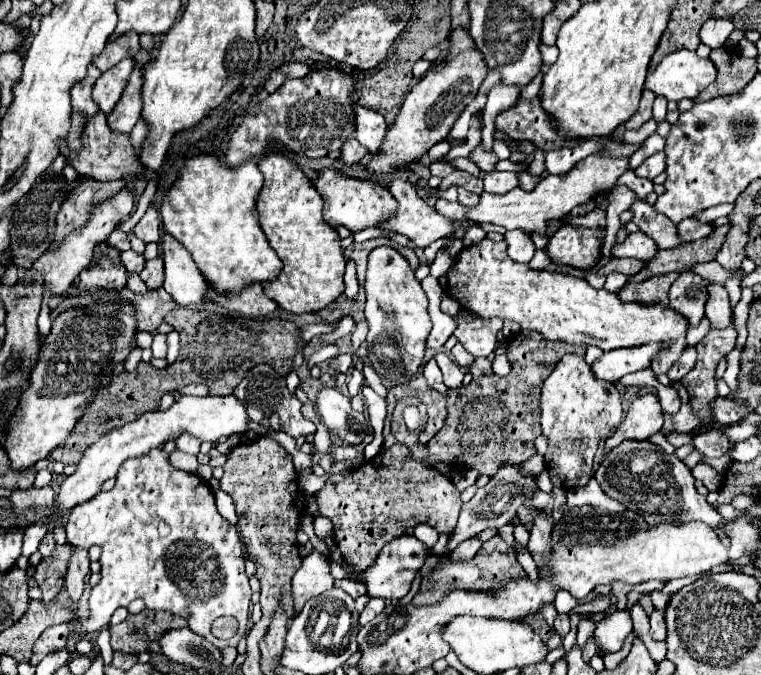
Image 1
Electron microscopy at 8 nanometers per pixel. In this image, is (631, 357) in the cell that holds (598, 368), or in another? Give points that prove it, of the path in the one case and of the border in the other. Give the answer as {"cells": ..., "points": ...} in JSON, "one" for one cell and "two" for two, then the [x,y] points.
{"cells":"one","points":[[620,359]]}

